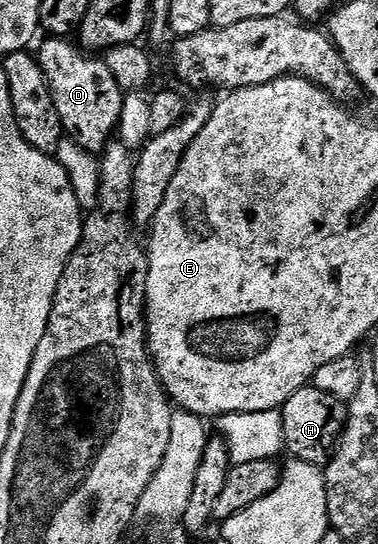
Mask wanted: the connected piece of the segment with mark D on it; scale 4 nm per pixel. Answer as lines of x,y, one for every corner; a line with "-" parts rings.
46,38
42,45
41,43
37,45
39,48
36,48
36,55
44,70
44,78
48,78
50,83
52,102
56,102
56,114
60,114
63,133
84,150
101,154
117,133
124,106
124,90
117,84
105,59
86,60
87,53
77,43
74,43
75,45
70,43
74,42
66,38

